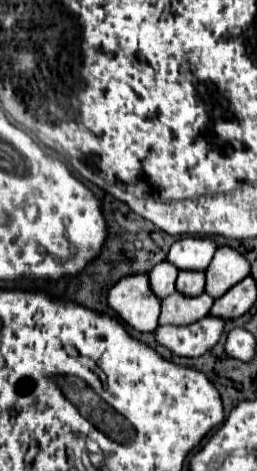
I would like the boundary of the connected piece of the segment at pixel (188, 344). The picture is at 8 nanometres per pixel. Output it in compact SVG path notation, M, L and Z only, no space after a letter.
M206 315L192 325L164 325L154 331L160 345L166 345L174 355L200 357L210 351L222 337L226 321Z

